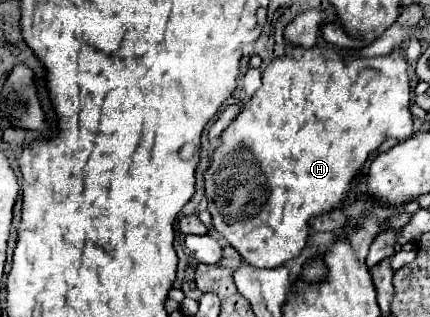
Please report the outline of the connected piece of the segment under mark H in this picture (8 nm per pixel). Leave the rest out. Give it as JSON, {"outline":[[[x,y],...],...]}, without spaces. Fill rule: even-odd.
{"outline":[[[296,47],[292,49],[292,53],[274,59],[266,67],[260,89],[252,95],[252,99],[246,103],[242,113],[224,131],[224,143],[212,155],[212,163],[204,173],[206,193],[208,193],[208,211],[212,213],[212,225],[242,255],[246,263],[254,267],[266,267],[266,269],[282,267],[288,259],[298,257],[302,249],[306,247],[306,239],[310,235],[310,219],[332,211],[344,199],[344,195],[350,191],[354,177],[358,177],[360,171],[364,169],[368,157],[374,151],[378,151],[378,147],[386,139],[408,139],[412,133],[414,133],[414,117],[410,113],[410,79],[406,71],[406,59],[402,57],[400,51],[396,51],[394,55],[386,55],[386,57],[346,57],[336,47],[326,47],[326,49]]]}

